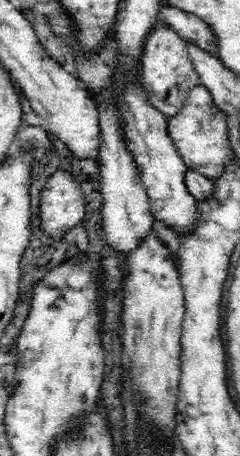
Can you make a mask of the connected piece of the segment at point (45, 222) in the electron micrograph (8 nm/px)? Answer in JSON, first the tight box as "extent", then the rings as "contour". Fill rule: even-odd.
{"extent":[41,167,85,239],"contour":[[[60,167],[48,178],[41,191],[41,227],[53,239],[61,239],[83,221],[85,198],[71,171]]]}

